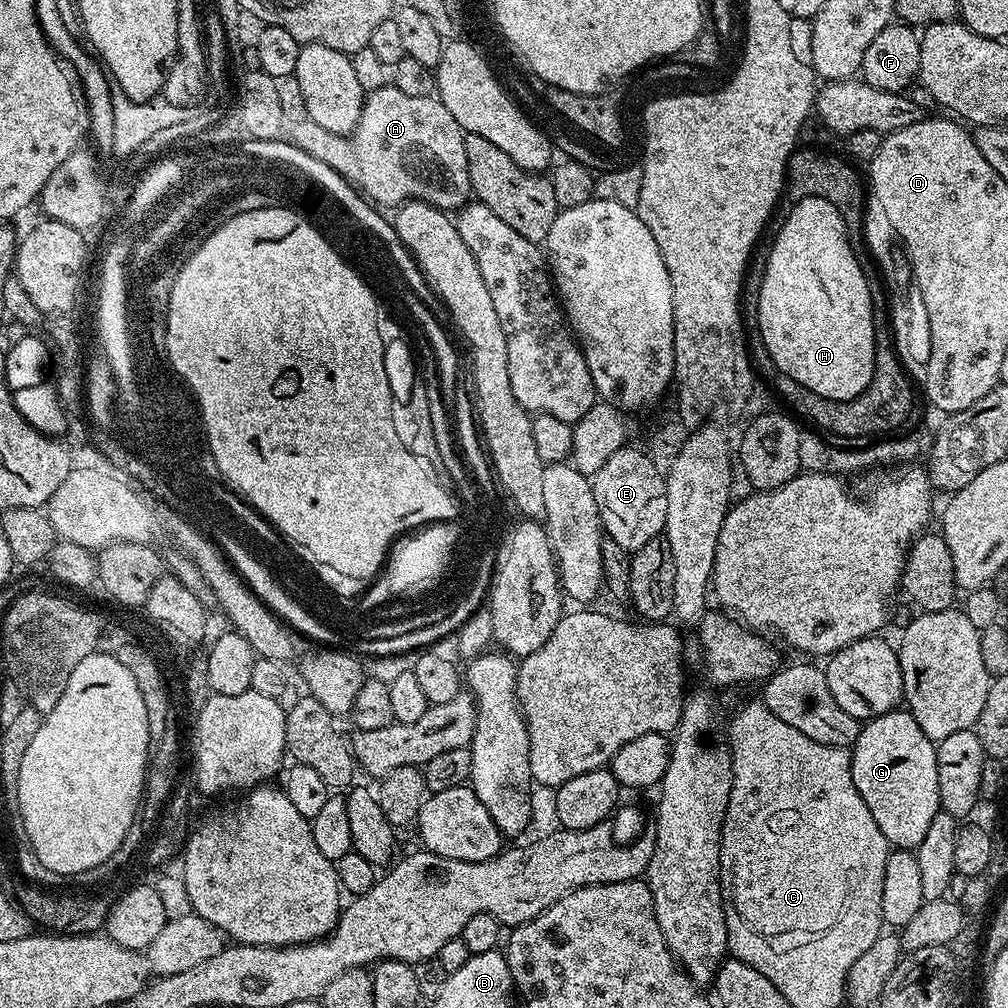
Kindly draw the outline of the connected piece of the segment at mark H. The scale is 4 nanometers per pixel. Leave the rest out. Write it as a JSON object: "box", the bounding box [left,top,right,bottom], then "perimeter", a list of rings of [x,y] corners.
{"box":[755,194,878,400],"perimeter":[[[804,194],[800,201],[788,212],[788,217],[784,220],[784,225],[776,232],[776,241],[772,244],[772,249],[768,252],[768,261],[762,264],[764,277],[760,283],[760,293],[755,296],[756,304],[756,324],[759,336],[764,339],[766,350],[774,362],[774,366],[782,374],[786,374],[792,380],[797,389],[805,393],[830,398],[831,400],[853,400],[866,386],[870,386],[870,378],[874,374],[874,354],[876,353],[876,329],[878,321],[872,313],[872,288],[868,285],[868,276],[864,273],[864,268],[860,265],[861,257],[852,248],[852,242],[848,238],[848,228],[844,225],[842,214],[826,198]]]}

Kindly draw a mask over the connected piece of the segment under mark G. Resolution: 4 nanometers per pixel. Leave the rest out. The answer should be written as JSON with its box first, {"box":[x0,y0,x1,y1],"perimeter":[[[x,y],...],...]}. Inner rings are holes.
{"box":[850,710,941,849],"perimeter":[[[897,710],[867,721],[850,751],[854,786],[858,786],[866,806],[870,806],[878,830],[886,834],[893,849],[916,849],[926,838],[930,822],[941,811],[934,741],[922,734],[922,726],[914,722],[911,712]]]}

